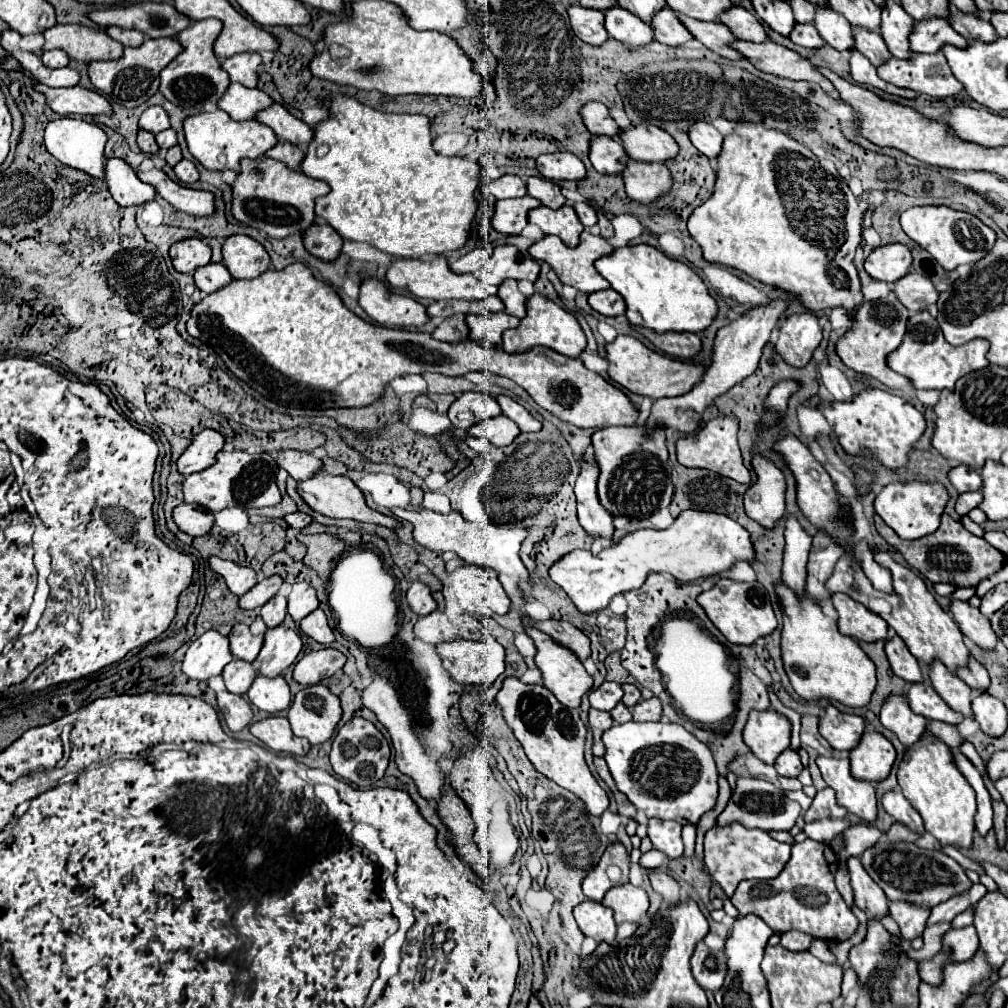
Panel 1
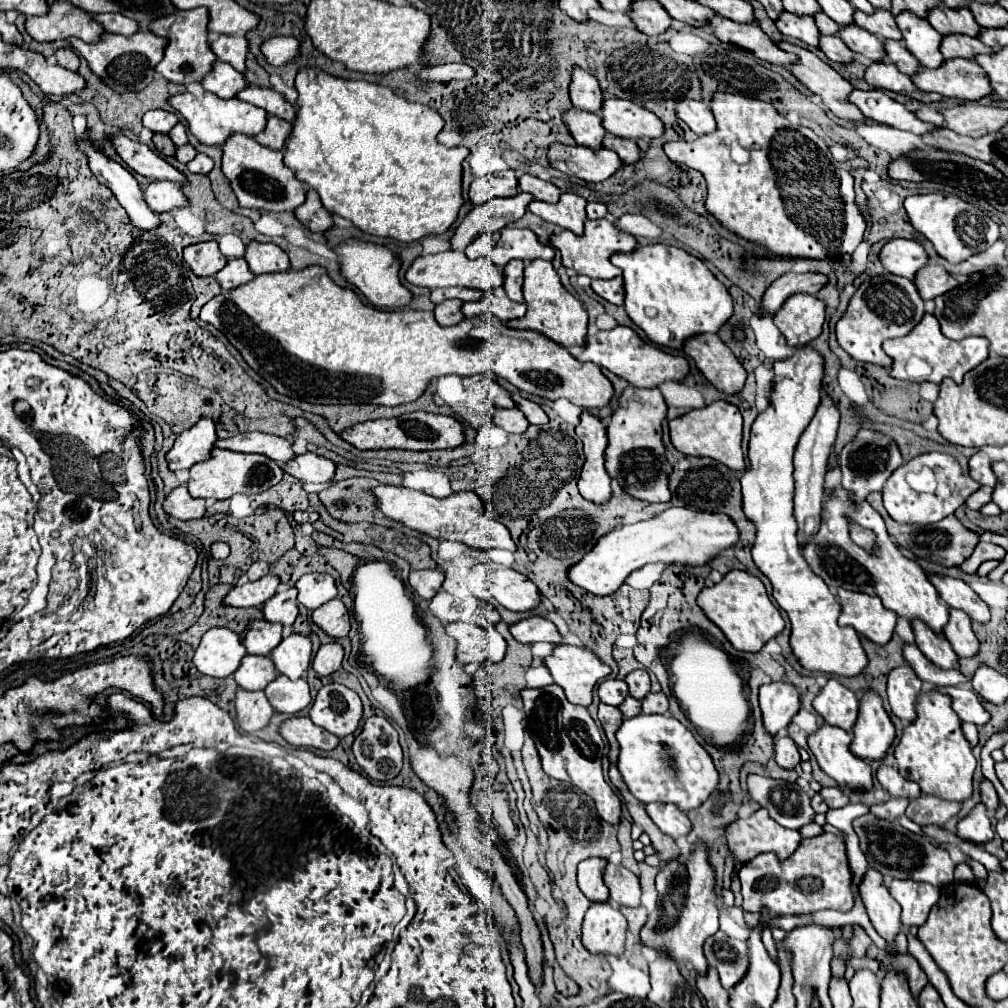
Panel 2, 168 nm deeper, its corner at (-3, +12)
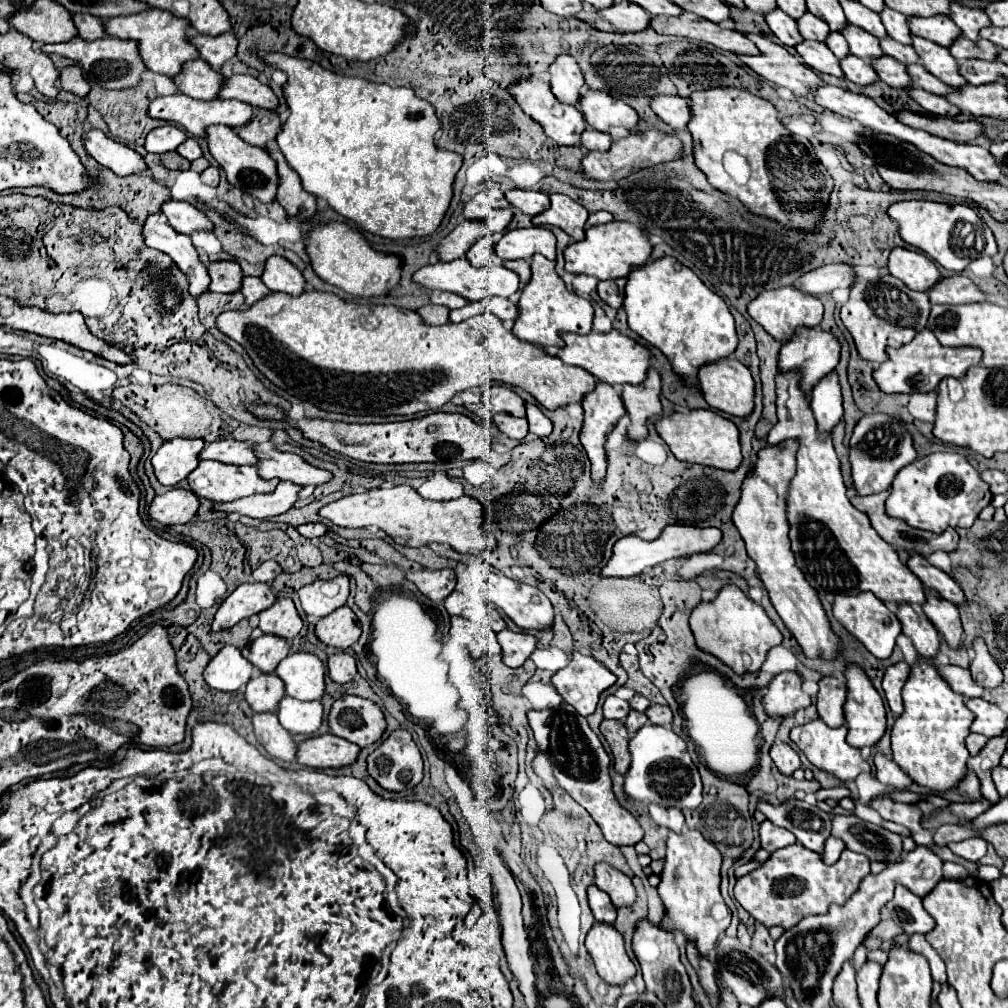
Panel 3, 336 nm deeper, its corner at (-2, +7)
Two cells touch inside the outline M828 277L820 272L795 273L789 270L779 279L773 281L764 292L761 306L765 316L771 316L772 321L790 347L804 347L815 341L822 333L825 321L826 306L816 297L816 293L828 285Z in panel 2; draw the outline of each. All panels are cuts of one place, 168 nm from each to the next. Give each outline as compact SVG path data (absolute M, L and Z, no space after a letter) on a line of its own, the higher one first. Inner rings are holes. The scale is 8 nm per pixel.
M789 270L779 279L773 281L764 292L761 306L765 316L772 316L783 307L784 302L793 294L809 293L816 296L816 293L828 285L828 277L820 272L795 273Z
M797 293L786 299L783 307L780 307L779 311L774 313L771 318L790 347L804 347L815 341L822 333L822 325L825 323L825 307L825 303L818 297L809 293Z

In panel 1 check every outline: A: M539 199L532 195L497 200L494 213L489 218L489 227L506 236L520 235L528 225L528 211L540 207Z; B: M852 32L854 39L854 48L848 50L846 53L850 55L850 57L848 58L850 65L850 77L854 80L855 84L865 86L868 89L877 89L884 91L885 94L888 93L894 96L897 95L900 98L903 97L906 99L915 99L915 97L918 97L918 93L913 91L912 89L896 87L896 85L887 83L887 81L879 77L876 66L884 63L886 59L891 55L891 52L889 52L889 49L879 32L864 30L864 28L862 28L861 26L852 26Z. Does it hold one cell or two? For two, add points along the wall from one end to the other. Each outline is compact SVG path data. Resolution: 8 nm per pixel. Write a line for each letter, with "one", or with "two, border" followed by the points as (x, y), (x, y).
A: one
B: two, border (854, 48), (865, 57), (875, 66)

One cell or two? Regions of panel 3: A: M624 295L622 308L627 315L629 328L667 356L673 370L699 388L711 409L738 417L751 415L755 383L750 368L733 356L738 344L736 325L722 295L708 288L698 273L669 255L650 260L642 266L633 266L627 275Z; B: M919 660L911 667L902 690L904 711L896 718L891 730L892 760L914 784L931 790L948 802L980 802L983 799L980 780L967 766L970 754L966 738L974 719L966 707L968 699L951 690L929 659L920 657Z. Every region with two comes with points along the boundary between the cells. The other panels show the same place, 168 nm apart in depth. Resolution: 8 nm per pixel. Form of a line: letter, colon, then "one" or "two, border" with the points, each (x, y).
A: two, border (732, 356), (719, 357), (703, 364), (696, 372), (697, 386)
B: two, border (967, 768), (964, 777), (953, 789), (937, 793)

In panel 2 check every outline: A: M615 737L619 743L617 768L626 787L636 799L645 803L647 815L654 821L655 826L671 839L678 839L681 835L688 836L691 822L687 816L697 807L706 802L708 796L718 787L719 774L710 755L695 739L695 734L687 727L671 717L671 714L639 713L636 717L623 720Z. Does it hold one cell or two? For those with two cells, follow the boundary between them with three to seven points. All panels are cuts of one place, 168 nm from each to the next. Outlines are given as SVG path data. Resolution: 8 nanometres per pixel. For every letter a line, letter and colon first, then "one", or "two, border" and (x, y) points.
A: two, border (645, 804), (652, 800), (662, 800), (670, 802), (686, 812)

